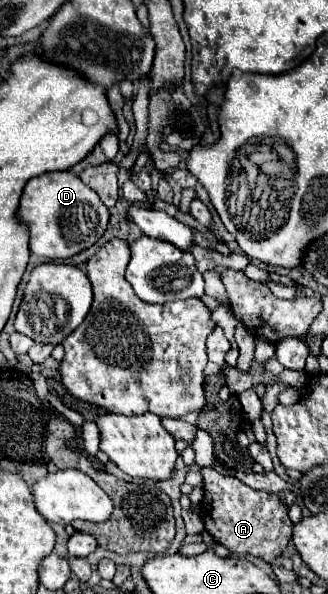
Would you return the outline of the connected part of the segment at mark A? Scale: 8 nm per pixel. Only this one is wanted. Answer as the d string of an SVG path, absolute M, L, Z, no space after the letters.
M203 467L203 489L205 495L201 499L201 519L205 523L205 529L221 543L225 545L231 553L235 555L253 555L259 557L267 563L273 563L289 545L291 541L291 519L289 519L289 507L283 503L283 499L277 493L267 493L267 491L255 491L237 477L227 477L217 473L213 467Z

